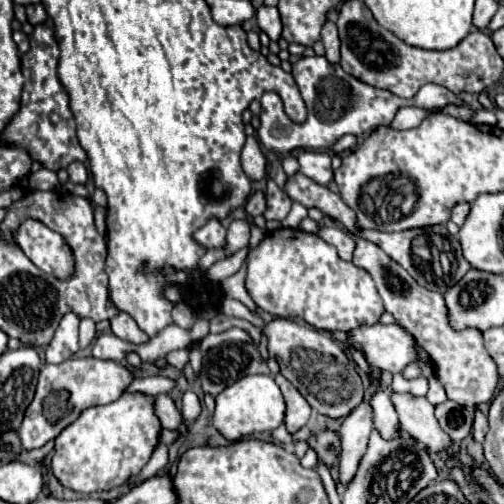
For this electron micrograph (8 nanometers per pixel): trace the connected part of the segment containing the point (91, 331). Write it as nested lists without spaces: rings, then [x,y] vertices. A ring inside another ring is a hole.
[[[81,319],[81,325],[79,325],[79,347],[85,349],[93,339],[95,339],[95,321]]]

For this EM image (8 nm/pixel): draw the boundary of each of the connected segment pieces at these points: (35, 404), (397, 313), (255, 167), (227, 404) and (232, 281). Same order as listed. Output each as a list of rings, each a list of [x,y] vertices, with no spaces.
[[[75,357],[59,365],[45,363],[39,375],[35,397],[27,407],[25,419],[19,427],[23,449],[31,451],[43,447],[47,441],[55,439],[69,423],[73,423],[85,409],[95,405],[107,405],[119,399],[131,381],[133,375],[129,373],[129,369],[125,369],[115,361],[101,361],[95,357],[83,357],[83,359]]]
[[[355,237],[355,241],[357,249],[353,255],[353,263],[357,267],[363,267],[373,277],[387,313],[391,313],[403,327],[407,327],[413,333],[415,341],[427,351],[429,359],[433,361],[435,375],[447,391],[447,399],[465,407],[477,407],[481,403],[491,401],[495,395],[499,373],[497,365],[493,363],[493,359],[489,359],[489,353],[483,347],[481,331],[473,327],[465,331],[449,327],[449,313],[441,293],[421,287],[411,275],[405,277],[405,271],[397,263],[387,259],[381,253],[383,249],[379,249],[375,243],[369,243],[359,237]]]
[[[247,137],[245,147],[241,151],[241,165],[245,175],[257,175],[257,179],[265,179],[265,155],[263,149],[259,145],[259,141],[255,137]]]
[[[247,375],[221,391],[215,401],[217,407],[213,413],[213,425],[229,441],[237,441],[251,433],[273,431],[283,423],[285,417],[285,401],[271,375]]]
[[[244,261],[241,269],[235,273],[235,275],[221,282],[221,288],[225,297],[242,302],[252,313],[254,313],[256,305],[245,288],[245,275],[246,261]]]

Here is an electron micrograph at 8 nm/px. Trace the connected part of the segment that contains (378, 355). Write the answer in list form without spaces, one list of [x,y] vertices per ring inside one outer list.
[[[363,323],[347,333],[347,345],[359,349],[371,369],[401,373],[409,363],[417,361],[413,337],[399,325]]]

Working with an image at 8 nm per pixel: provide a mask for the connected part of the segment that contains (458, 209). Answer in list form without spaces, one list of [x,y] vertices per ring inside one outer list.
[[[459,203],[459,205],[455,205],[455,207],[453,207],[451,221],[453,221],[453,223],[457,223],[457,225],[461,227],[461,225],[465,223],[467,215],[469,215],[469,209],[471,209],[471,205],[469,205],[469,203]]]

